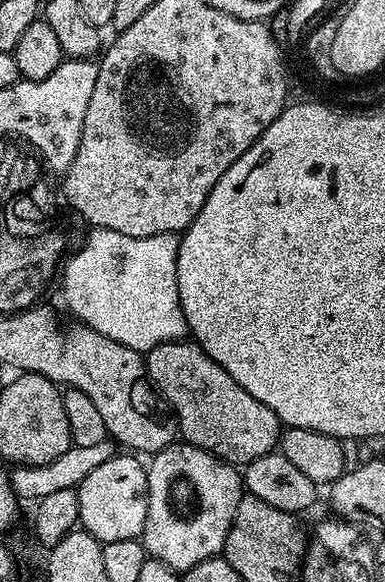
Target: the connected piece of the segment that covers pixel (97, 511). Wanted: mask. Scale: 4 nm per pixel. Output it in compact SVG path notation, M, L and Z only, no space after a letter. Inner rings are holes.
M118 454L111 457L103 466L95 466L87 478L77 485L77 497L79 498L79 524L100 540L102 544L107 542L119 542L119 538L138 539L145 531L147 522L147 506L149 505L149 473L144 463L140 464L138 457L133 454Z

